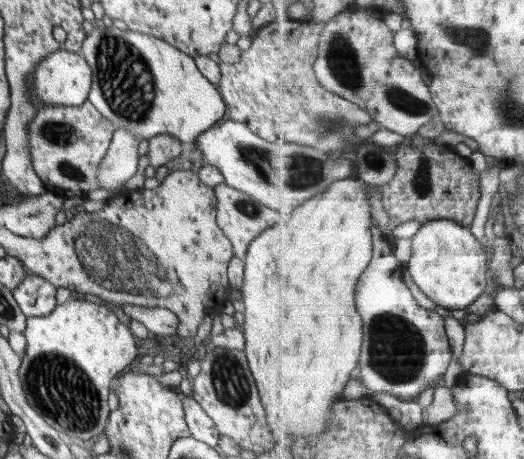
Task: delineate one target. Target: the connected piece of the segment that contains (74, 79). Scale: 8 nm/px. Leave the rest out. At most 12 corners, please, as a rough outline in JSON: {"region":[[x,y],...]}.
{"region":[[80,52],[47,54],[35,66],[36,100],[80,106],[91,70]]}

